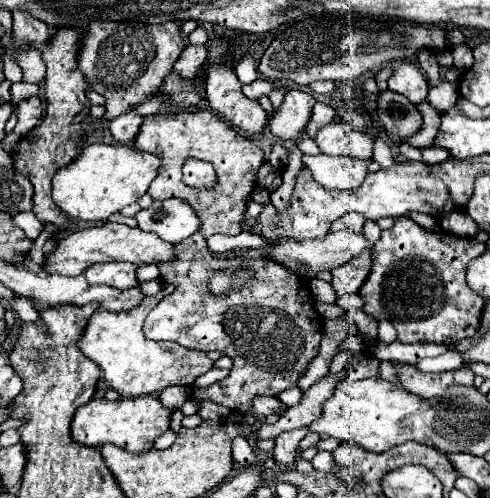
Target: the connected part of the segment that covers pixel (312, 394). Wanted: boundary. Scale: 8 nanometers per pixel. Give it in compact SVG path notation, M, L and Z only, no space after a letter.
M326 375L324 379L314 383L310 389L306 389L302 393L302 399L294 407L290 407L274 425L262 423L262 427L256 431L256 437L268 439L268 437L280 435L284 431L292 431L292 429L306 427L306 425L314 423L322 413L322 403L334 393L336 381L338 379L334 379L332 375Z

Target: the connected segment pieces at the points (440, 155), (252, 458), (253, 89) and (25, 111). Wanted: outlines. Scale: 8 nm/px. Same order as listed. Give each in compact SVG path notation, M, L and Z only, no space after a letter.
M432 143L430 147L422 147L422 159L424 159L426 163L430 163L430 165L442 163L442 161L446 161L448 157L450 157L450 153L448 153L446 149L434 145L434 143Z
M236 437L232 441L232 455L234 455L234 461L244 467L256 465L256 453L252 453L252 447L248 447L244 437Z
M256 79L256 81L252 81L252 83L242 87L244 95L248 95L252 99L258 99L260 95L270 95L272 89L274 89L274 85L272 85L270 79Z
M28 97L16 103L16 113L18 113L18 123L14 133L24 137L28 131L32 131L32 127L36 127L36 123L40 123L42 117L42 105L38 97Z

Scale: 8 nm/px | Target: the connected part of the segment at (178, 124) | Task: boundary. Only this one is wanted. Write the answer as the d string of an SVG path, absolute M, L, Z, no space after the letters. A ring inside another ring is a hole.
M196 111L196 113L168 113L168 115L144 117L134 147L154 153L164 161L168 161L167 165L161 166L156 181L148 189L148 195L152 199L178 197L190 203L192 209L196 209L196 213L202 219L200 233L204 237L210 237L214 233L238 235L242 231L246 201L250 199L250 193L256 187L258 179L256 173L264 163L264 153L254 141L236 133L232 127L228 127L228 123L224 123L210 111ZM190 157L214 165L216 185L212 189L196 189L184 185L181 169L186 159Z

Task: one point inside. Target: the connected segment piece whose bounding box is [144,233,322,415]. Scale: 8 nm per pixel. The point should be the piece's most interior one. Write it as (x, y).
(270, 349)

